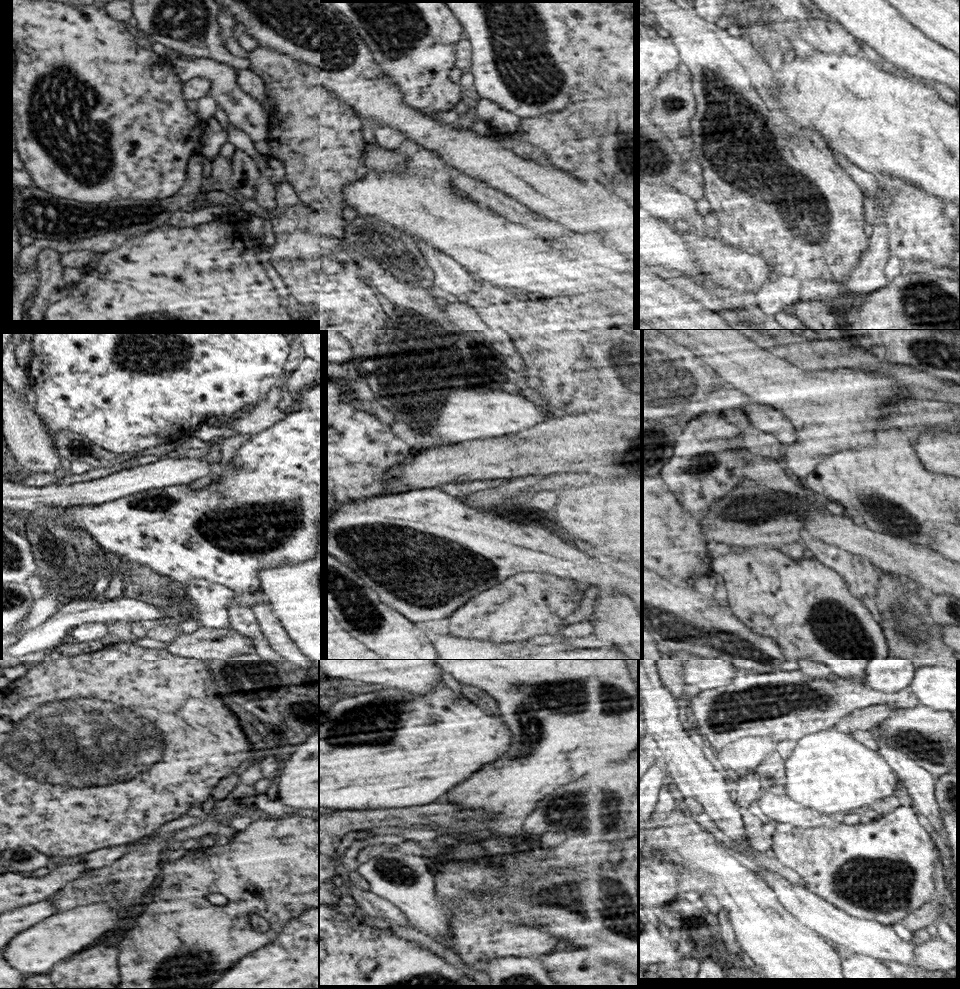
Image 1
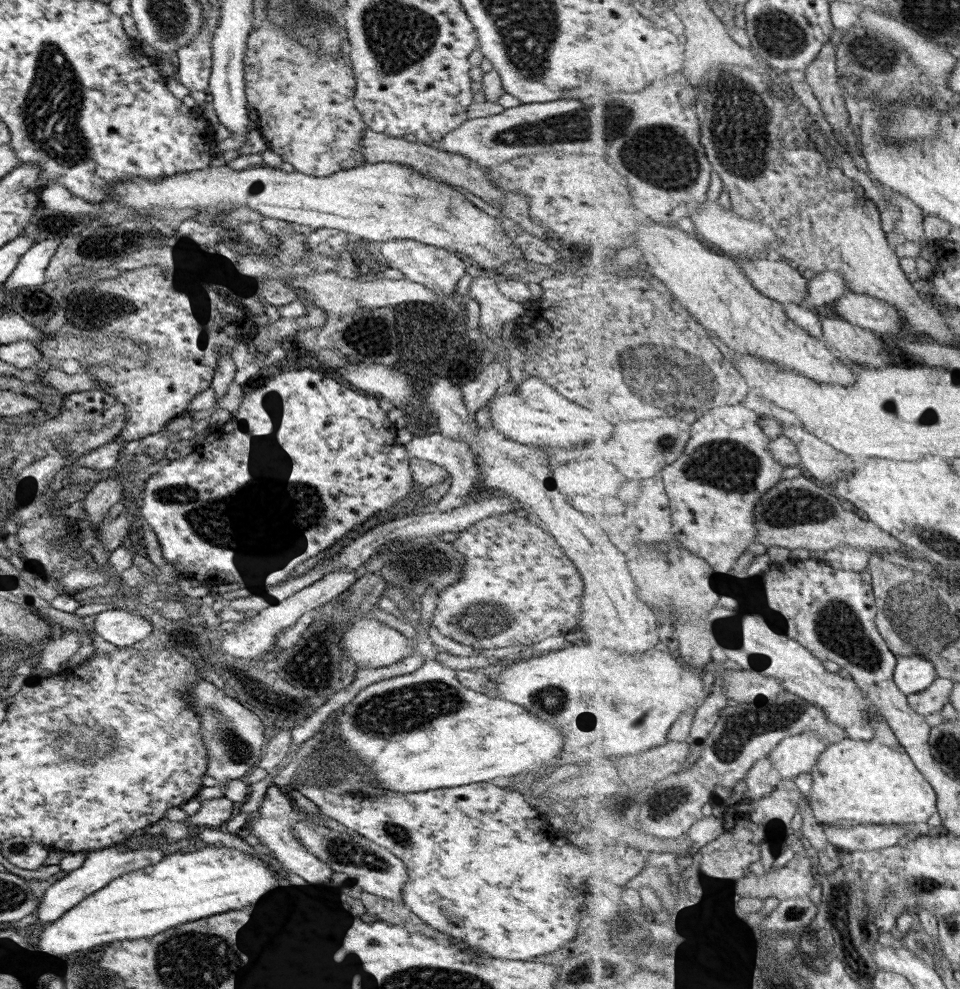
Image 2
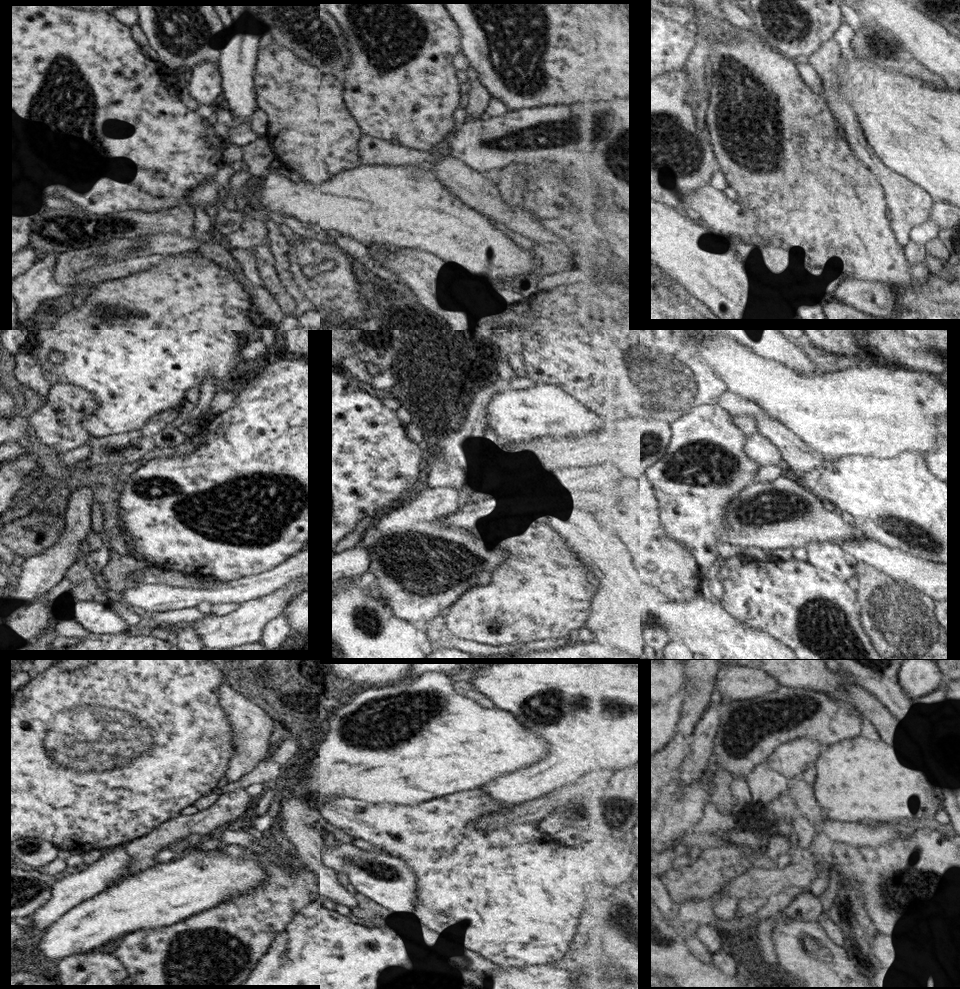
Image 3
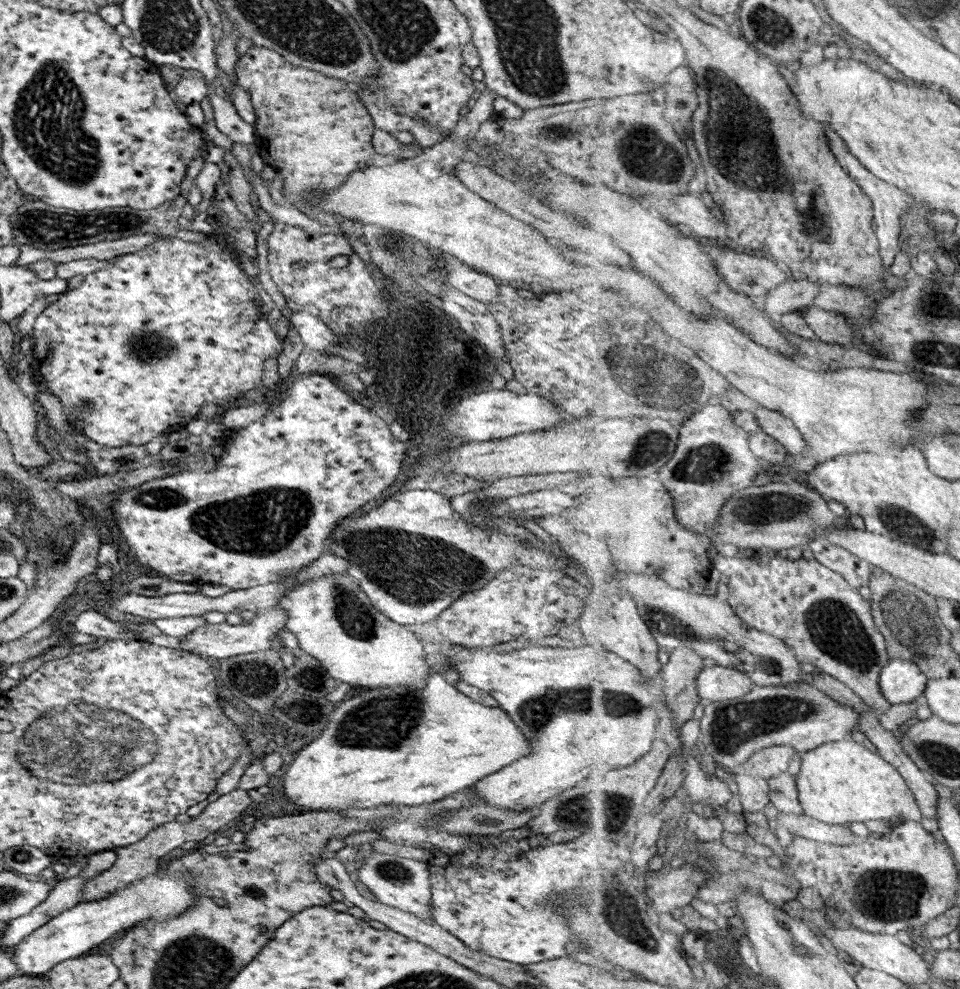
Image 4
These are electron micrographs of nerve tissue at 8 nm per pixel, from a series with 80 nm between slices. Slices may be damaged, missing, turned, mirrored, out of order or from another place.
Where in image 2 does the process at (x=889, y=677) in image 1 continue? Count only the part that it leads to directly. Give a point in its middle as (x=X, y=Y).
(x=915, y=674)

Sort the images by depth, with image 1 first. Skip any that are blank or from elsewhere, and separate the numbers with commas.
1, 4, 3, 2

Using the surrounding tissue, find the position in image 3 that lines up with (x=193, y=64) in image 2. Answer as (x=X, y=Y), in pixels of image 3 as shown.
(x=205, y=69)

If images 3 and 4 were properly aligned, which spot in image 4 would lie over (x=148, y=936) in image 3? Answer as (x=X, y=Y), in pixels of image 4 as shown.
(x=137, y=941)

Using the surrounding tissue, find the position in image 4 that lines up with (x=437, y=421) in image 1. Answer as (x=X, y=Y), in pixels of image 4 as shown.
(x=430, y=422)

